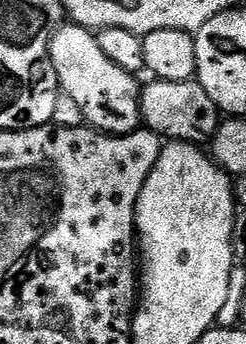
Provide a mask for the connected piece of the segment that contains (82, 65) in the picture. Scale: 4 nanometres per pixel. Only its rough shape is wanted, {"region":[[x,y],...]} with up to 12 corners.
{"region":[[62,23],[49,43],[60,91],[84,123],[142,127],[138,77],[96,35]]}

